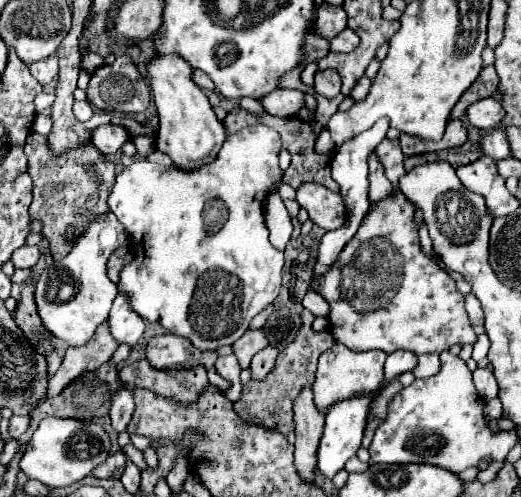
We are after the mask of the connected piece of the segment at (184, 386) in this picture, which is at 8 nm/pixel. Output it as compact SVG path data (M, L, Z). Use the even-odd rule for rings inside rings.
M145 358L135 362L133 366L123 366L119 372L119 378L129 386L149 388L165 398L175 398L181 404L189 404L197 398L201 388L207 384L207 372L205 368L189 368L189 370L155 370Z

